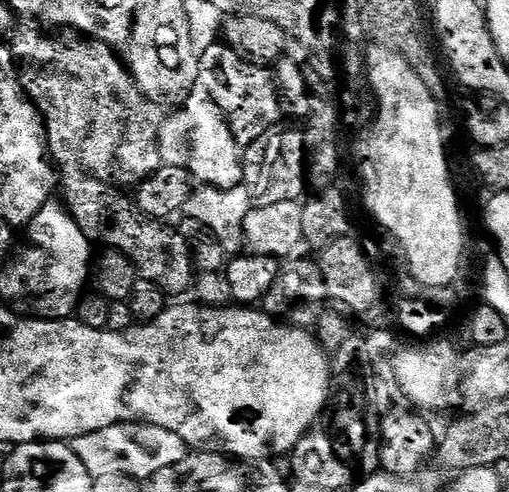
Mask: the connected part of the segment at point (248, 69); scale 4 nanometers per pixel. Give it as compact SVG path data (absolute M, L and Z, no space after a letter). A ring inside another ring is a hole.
M224 45L206 48L206 52L200 55L198 86L201 91L204 89L208 93L205 95L228 119L237 146L247 148L288 120L283 118L298 113L304 106L304 97L309 97L310 91L305 83L305 71L300 71L294 63L280 60L274 68L252 66L235 49L232 51Z

